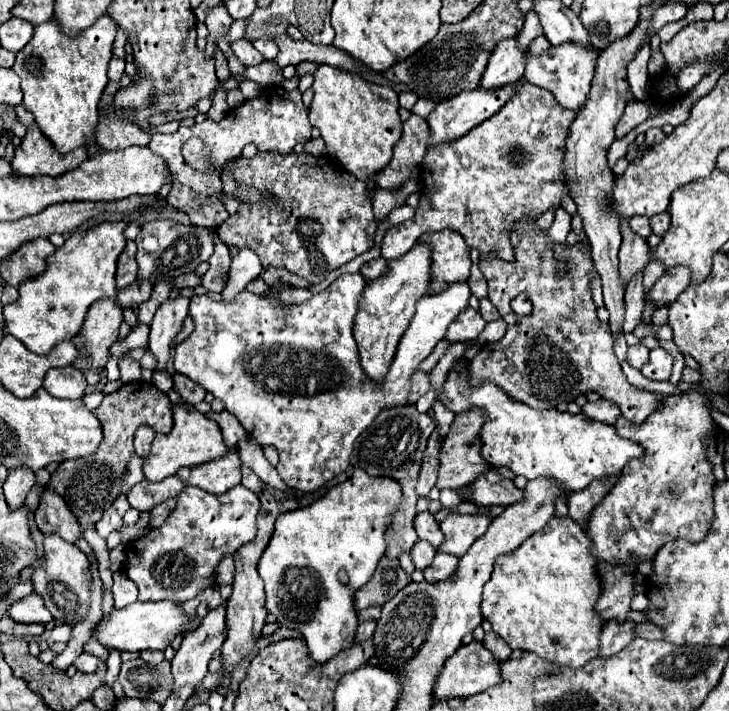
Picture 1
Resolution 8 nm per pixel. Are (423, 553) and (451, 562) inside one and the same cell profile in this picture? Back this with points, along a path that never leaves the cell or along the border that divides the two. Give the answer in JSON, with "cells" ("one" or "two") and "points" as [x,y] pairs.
{"cells":"two","points":[[422,571],[424,571],[426,568],[428,568],[428,566],[430,566],[430,564],[432,564],[434,558],[436,557],[437,551]]}

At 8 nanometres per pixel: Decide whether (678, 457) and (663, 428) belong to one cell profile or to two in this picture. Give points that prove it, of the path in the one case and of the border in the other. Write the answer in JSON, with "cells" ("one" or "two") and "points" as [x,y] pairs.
{"cells":"one","points":[[672,443]]}

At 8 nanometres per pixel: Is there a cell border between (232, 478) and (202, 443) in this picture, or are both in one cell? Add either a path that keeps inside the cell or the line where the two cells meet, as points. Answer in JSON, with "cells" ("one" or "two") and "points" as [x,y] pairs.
{"cells":"two","points":[[177,475],[178,470],[183,469],[183,467],[199,466],[200,464],[222,458],[231,449]]}

